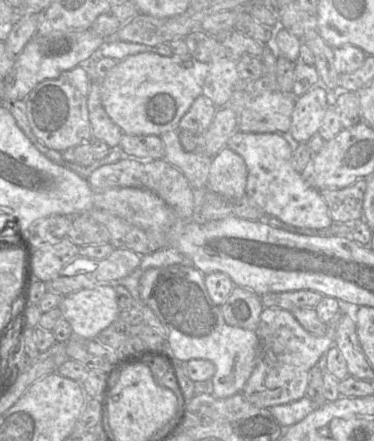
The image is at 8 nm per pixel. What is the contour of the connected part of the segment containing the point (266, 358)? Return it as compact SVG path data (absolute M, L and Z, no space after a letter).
M264 307L257 328L257 355L254 369L247 380L242 395L259 408L290 403L306 395L308 375L319 358L334 344L334 322L327 324L327 333L315 336L306 331L292 312L281 308Z

